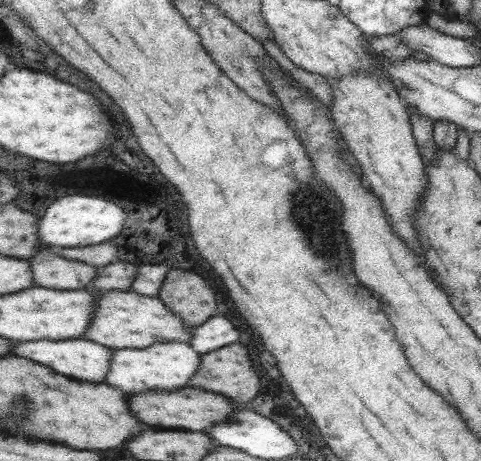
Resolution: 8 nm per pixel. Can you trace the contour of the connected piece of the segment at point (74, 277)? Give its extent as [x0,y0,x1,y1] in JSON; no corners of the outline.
[30,251,100,289]

